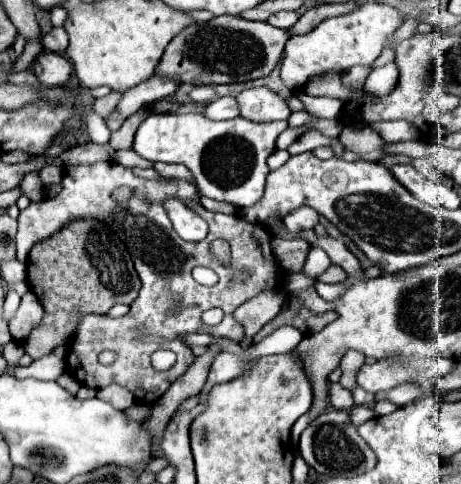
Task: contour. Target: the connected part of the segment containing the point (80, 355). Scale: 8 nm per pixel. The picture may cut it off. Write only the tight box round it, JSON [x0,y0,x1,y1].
[16,162,284,404]

